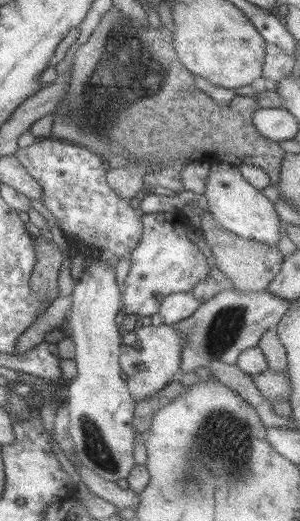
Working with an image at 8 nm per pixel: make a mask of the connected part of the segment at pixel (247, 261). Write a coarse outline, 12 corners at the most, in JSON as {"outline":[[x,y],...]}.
{"outline":[[208,211],[198,231],[242,293],[266,291],[284,261],[278,244],[238,237]]}

